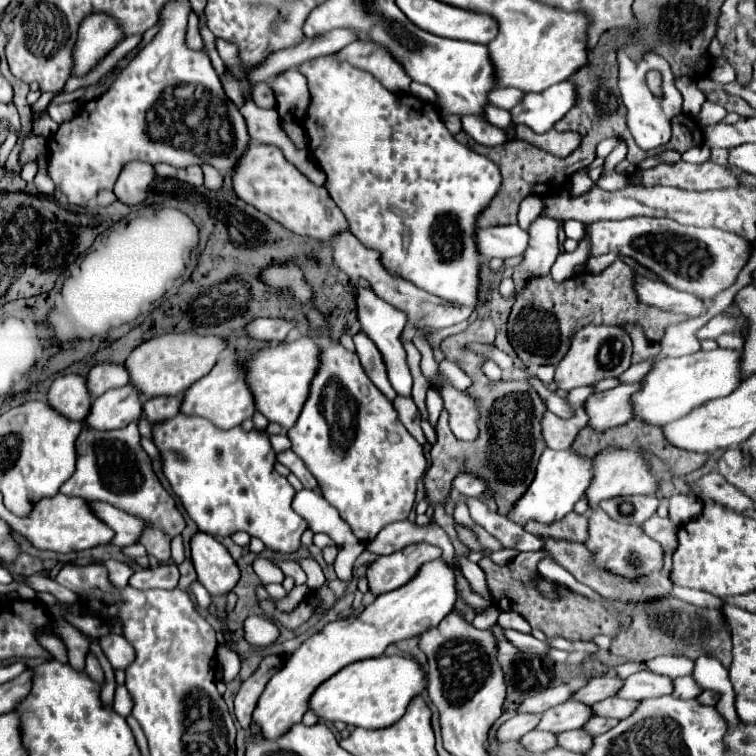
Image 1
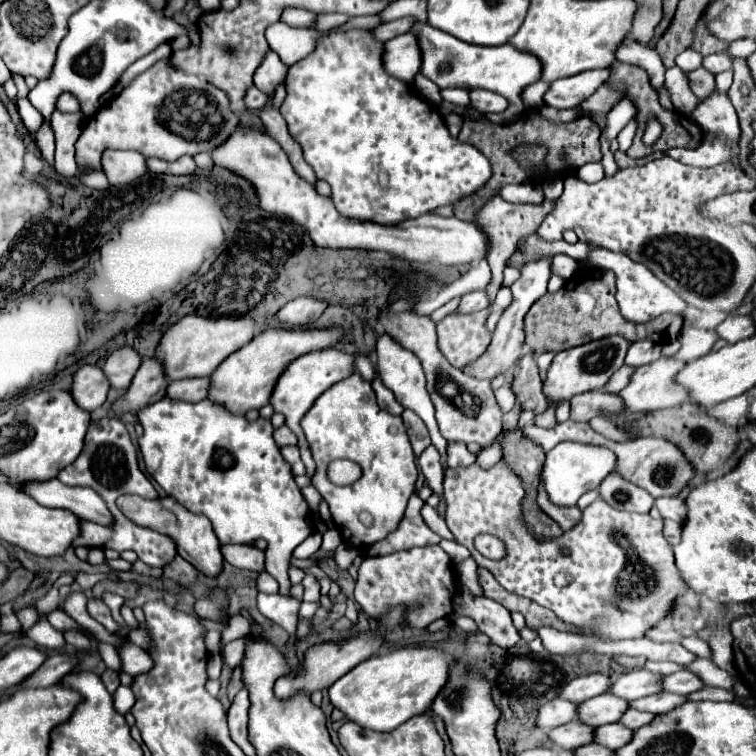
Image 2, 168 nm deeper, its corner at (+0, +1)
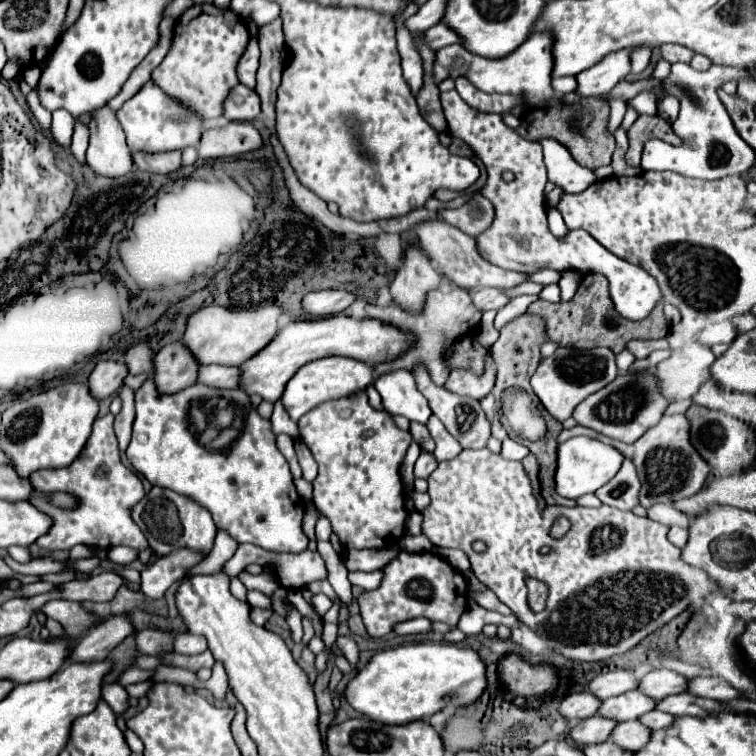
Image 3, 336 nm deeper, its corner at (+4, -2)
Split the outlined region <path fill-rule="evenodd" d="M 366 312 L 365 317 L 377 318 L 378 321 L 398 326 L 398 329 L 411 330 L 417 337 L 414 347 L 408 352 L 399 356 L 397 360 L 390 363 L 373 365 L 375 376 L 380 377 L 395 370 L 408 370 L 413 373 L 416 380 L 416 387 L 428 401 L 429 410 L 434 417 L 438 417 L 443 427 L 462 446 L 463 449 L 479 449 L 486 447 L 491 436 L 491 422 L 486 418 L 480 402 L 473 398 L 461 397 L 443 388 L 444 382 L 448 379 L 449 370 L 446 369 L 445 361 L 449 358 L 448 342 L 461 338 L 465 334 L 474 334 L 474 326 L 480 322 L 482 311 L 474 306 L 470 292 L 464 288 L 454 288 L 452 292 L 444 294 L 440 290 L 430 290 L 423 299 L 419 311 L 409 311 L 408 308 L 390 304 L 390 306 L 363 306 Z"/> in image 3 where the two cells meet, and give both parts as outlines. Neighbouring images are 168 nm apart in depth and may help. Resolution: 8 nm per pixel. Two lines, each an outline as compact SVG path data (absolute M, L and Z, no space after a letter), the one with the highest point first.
M454 288L448 294L444 294L440 290L430 290L417 312L409 311L408 308L396 304L390 304L383 308L382 306L364 304L363 307L366 309L366 312L363 312L365 317L377 318L378 321L398 326L398 329L411 330L411 333L417 337L414 347L399 356L397 360L373 365L375 376L380 377L395 370L408 370L413 373L413 369L420 367L425 368L430 375L430 381L438 386L443 386L449 376L449 370L445 366L445 361L449 358L448 342L461 338L465 334L474 334L474 326L481 321L480 316L483 315L482 311L474 306L470 292L464 288Z
M417 367L413 369L413 376L415 376L416 387L428 401L428 407L432 411L432 415L439 418L445 430L463 449L486 447L486 443L491 436L491 422L487 420L478 400L461 397L459 394L450 393L443 386L435 385L434 382L430 381L430 375L428 375L425 368Z

